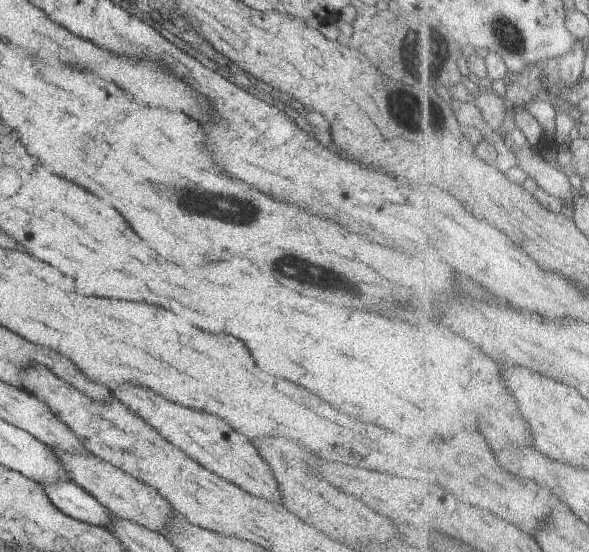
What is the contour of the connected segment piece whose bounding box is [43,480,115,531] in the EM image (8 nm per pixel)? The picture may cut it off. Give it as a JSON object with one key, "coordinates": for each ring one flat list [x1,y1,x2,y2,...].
{"coordinates":[[60,480,56,484,44,484,43,488,48,498,65,515,108,531,115,516,78,484]]}

